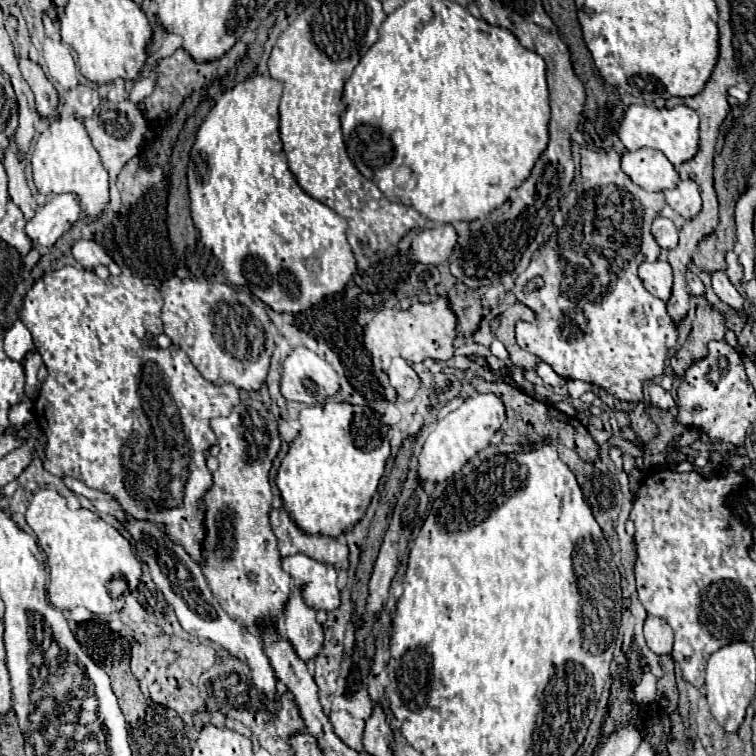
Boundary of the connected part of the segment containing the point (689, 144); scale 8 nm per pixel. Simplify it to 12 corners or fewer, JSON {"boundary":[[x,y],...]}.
{"boundary":[[632,104],[618,130],[634,152],[680,166],[698,152],[698,112]]}

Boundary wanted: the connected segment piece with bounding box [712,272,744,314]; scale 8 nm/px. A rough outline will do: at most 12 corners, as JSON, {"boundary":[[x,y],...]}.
{"boundary":[[724,272],[712,274],[718,298],[738,314],[744,312],[744,296]]}

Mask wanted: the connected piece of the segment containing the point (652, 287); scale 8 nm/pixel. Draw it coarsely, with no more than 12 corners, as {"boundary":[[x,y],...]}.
{"boundary":[[664,260],[642,262],[638,276],[644,288],[668,300],[672,268]]}

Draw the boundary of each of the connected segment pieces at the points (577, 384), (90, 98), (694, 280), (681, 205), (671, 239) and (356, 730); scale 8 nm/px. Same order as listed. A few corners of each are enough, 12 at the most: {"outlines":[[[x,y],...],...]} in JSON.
{"outlines":[[[568,380],[570,398],[580,398],[592,384]],[[80,84],[66,90],[64,102],[86,118],[100,98],[94,88]],[[688,272],[691,295],[703,296],[704,284],[696,274]],[[694,180],[664,190],[670,208],[686,220],[702,208]],[[656,216],[652,236],[660,248],[678,244],[678,230],[672,220]],[[340,710],[330,714],[344,744],[362,752],[364,720]]]}

